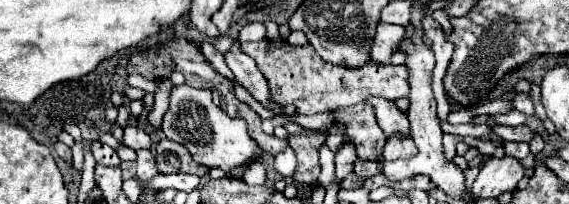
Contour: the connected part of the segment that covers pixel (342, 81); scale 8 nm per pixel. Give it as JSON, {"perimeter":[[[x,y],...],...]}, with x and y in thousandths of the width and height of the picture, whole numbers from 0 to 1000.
{"perimeter":[[[460,191],[450,211],[425,211],[425,250],[436,260],[475,426],[475,495],[503,525],[517,515],[527,564],[552,564],[566,544],[591,544],[594,525],[626,515],[643,495],[650,466],[703,485],[721,466],[717,426],[717,338],[710,319],[664,319],[657,299],[643,328],[587,328],[562,289],[548,221],[510,221],[499,191],[478,201]]]}

